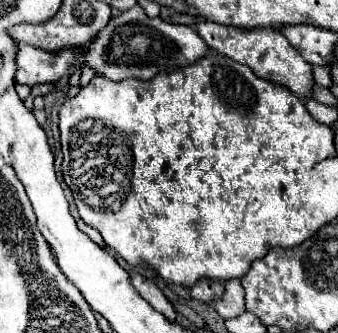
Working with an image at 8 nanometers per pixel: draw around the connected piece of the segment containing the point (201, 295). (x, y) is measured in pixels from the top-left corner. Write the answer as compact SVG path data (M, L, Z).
M199 280L193 288L191 288L191 296L199 302L211 304L215 300L219 300L225 294L225 286L223 284L215 284L215 282L207 282L207 280Z

